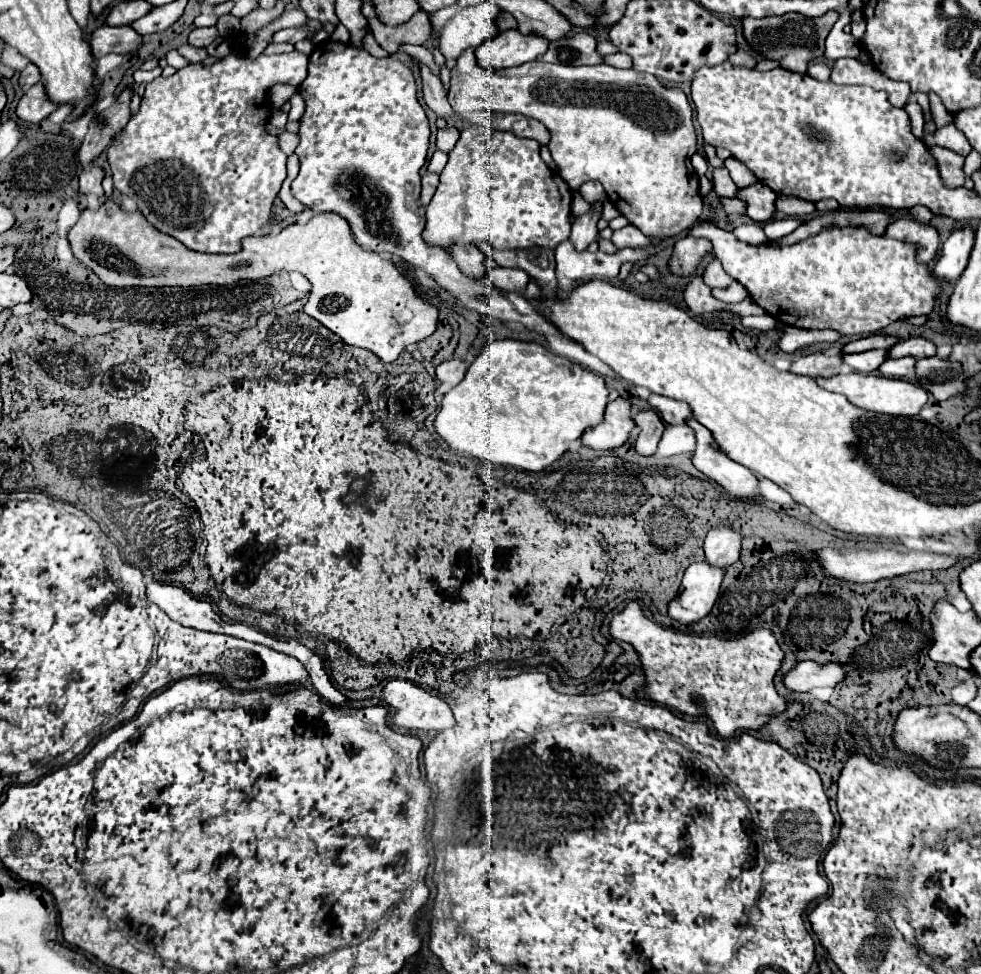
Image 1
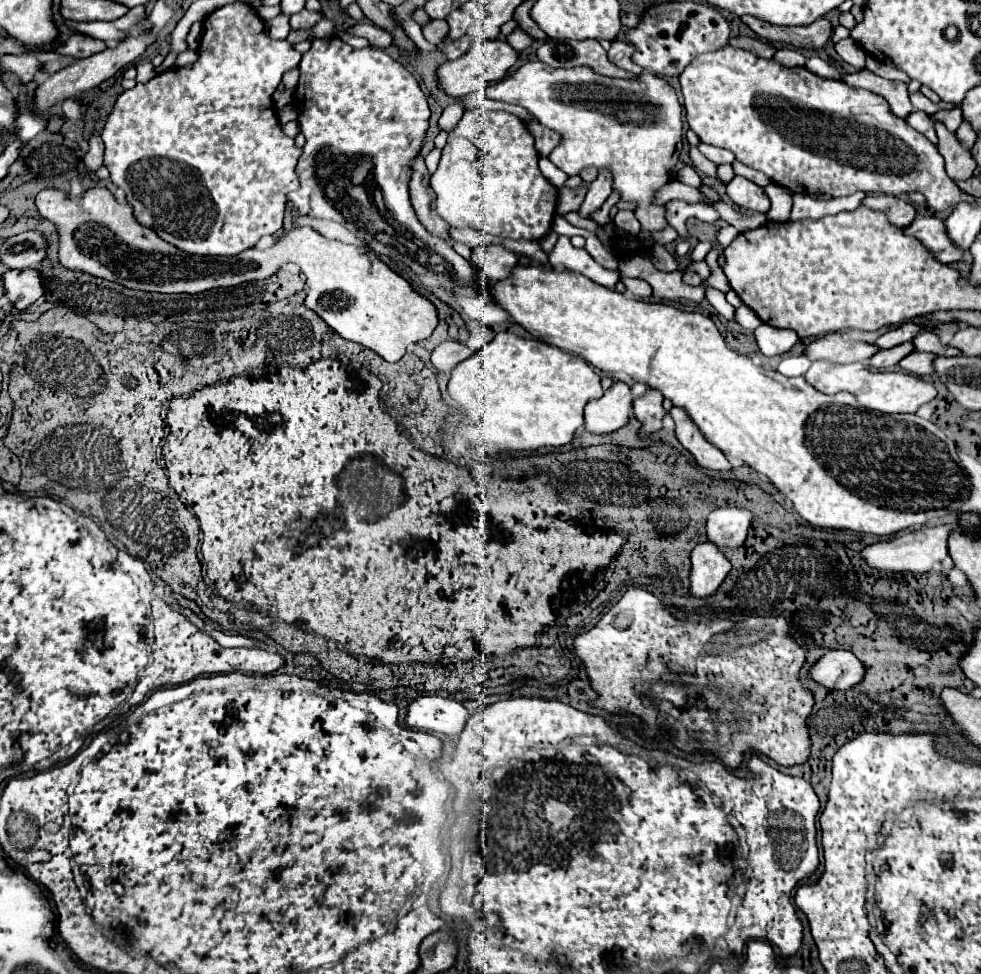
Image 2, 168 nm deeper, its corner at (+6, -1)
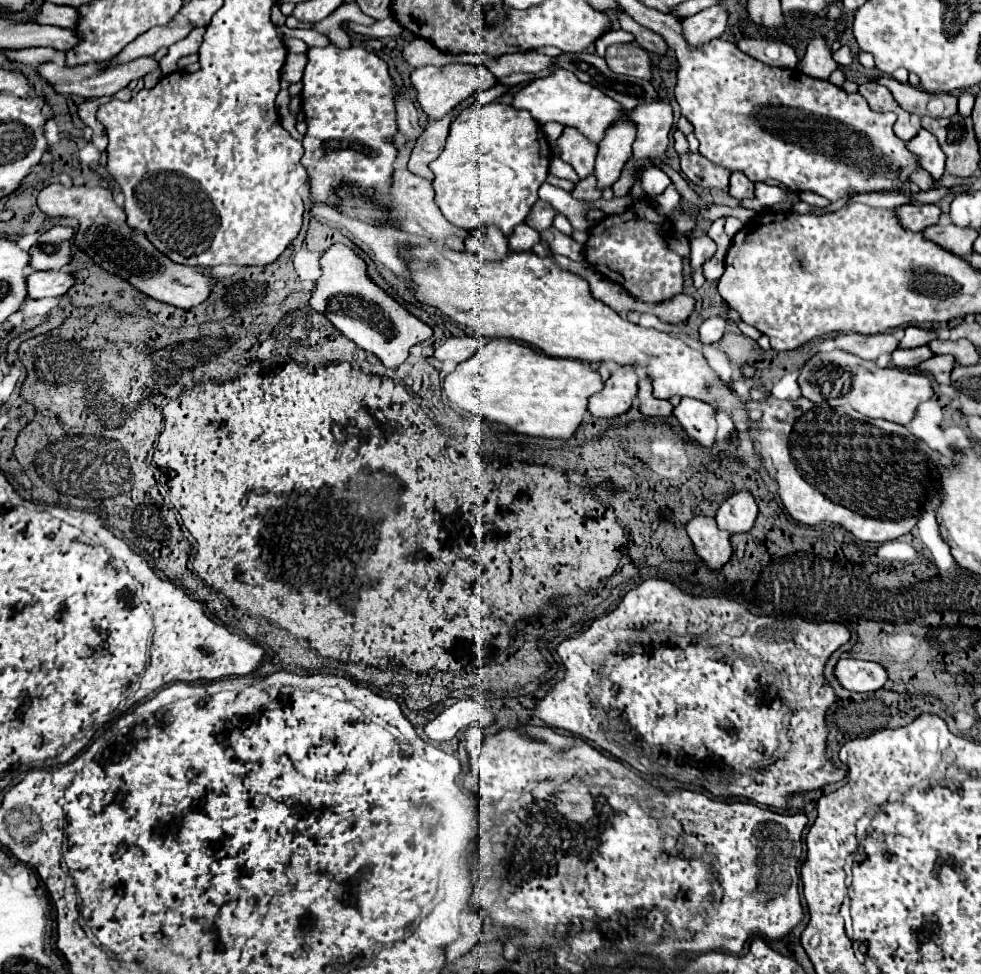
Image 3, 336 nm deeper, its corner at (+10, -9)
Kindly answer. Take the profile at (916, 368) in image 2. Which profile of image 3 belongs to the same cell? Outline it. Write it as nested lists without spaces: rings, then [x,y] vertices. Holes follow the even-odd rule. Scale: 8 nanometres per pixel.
[[[934,356],[932,360],[924,360],[918,370],[930,374],[938,380],[938,384],[950,384],[950,372],[956,366],[954,356]]]

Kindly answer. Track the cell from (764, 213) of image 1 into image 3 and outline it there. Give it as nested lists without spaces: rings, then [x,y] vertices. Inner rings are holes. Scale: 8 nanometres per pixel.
[[[732,172],[732,176],[730,176],[730,194],[736,200],[752,198],[752,194],[754,194],[754,182],[750,182],[742,172]]]

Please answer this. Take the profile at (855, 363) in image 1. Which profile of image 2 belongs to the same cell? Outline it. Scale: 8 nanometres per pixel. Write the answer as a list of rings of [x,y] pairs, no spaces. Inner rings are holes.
[[[904,342],[896,348],[888,348],[888,350],[878,350],[876,356],[872,356],[868,360],[868,366],[876,368],[876,370],[888,370],[888,368],[894,368],[904,356],[908,356],[912,352],[914,352],[912,342]]]

